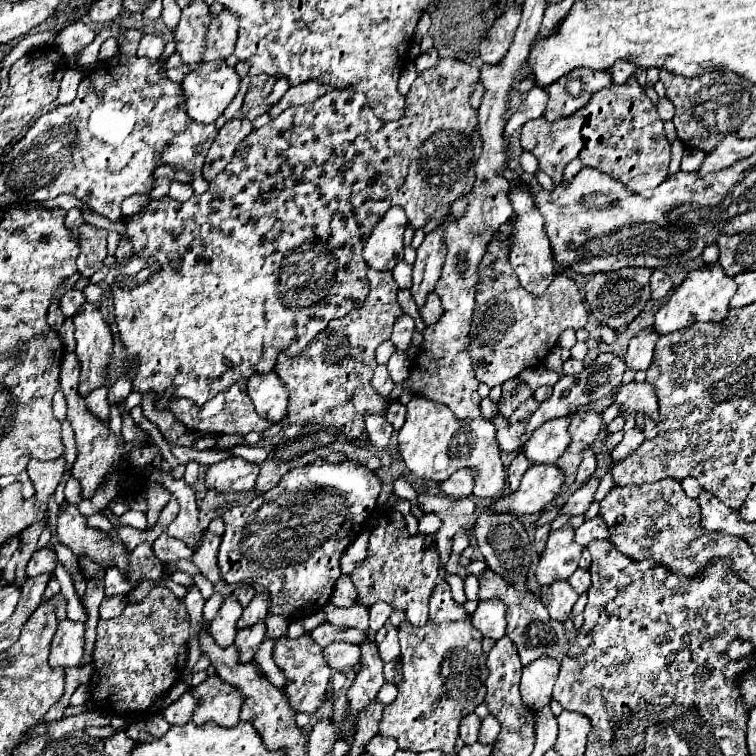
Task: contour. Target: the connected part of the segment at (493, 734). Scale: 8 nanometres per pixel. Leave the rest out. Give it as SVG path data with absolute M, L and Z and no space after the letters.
M491 714L485 716L481 720L481 730L479 730L479 742L481 744L493 744L497 740L497 734L499 734L499 722L497 718L493 718Z

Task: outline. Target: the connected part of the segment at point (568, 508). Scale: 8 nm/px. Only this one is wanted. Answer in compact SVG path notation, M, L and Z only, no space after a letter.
M591 478L589 482L585 482L577 492L573 492L567 498L561 514L571 514L571 516L583 514L591 506L591 502L593 502L593 496L595 496L597 486L599 486L599 478Z

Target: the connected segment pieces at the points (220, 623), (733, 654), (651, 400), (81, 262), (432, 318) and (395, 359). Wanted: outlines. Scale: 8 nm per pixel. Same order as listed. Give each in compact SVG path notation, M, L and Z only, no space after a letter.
M233 594L223 600L221 608L217 610L215 618L209 624L209 632L213 634L213 638L219 646L225 648L225 646L233 644L235 634L237 634L237 620L241 618L241 612L243 612L243 608L241 608L241 604L237 604L237 598L233 598Z
M733 640L733 642L729 644L727 656L729 656L731 660L735 660L735 658L741 658L741 656L749 654L751 650L753 650L753 646L751 646L749 642L743 642L743 640Z
M629 382L623 386L619 394L615 394L615 402L621 404L621 412L625 416L633 412L643 412L651 420L659 422L659 404L655 388L647 382Z
M83 224L79 228L79 244L81 244L81 256L77 258L79 274L83 278L91 278L101 266L107 256L107 230L95 228L91 224Z
M431 292L431 294L427 296L425 308L421 308L421 318L423 318L423 322L429 326L429 324L435 324L435 322L441 318L441 314L443 314L441 300L439 300L439 296L437 296L435 292Z
M395 350L395 354L391 356L391 360L387 364L387 370L389 370L389 376L395 384L405 382L409 378L409 370L411 370L411 362L409 362L407 354L401 350Z

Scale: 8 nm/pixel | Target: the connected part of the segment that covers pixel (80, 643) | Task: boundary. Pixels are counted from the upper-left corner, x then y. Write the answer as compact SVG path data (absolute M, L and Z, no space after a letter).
M53 638L49 666L53 668L69 668L79 666L83 658L85 638Z

